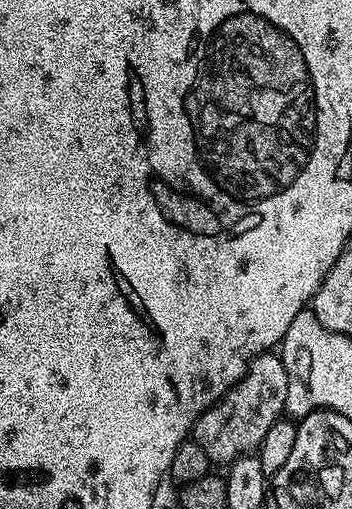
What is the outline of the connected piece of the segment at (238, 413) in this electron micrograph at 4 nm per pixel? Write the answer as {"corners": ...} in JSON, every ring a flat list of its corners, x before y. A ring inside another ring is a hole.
{"corners":[[277,351,261,352,250,365,246,372,235,384,221,396,211,408,205,408,200,418,194,424,192,439,194,443,208,454,208,458,215,464,228,466,236,458,257,453,264,442,264,434,268,434,269,427,273,426,286,410,288,398,288,370,284,370,284,362]]}

